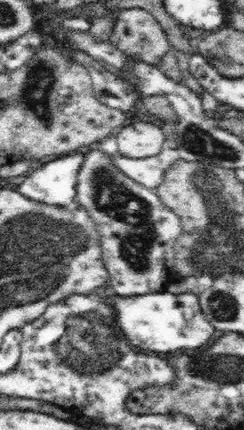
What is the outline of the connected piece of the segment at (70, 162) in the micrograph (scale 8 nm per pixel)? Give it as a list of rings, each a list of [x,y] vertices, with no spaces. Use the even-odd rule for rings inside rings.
[[[74,154],[53,159],[31,175],[20,178],[18,193],[28,199],[53,205],[54,207],[67,207],[75,205],[76,182],[84,155]]]

